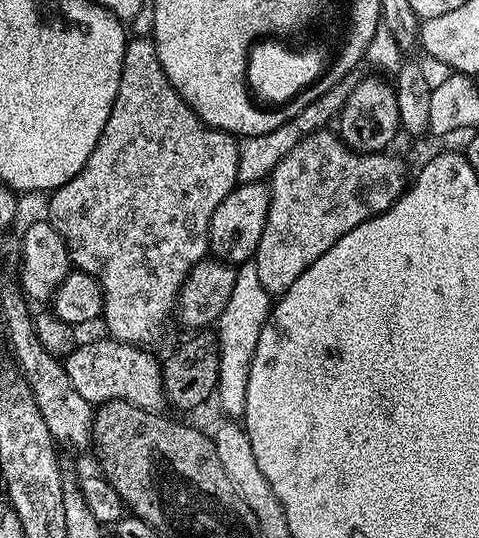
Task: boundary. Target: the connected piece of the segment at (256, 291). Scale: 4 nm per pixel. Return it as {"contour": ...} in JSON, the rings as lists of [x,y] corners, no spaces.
{"contour":[[[255,262],[239,264],[234,293],[230,293],[230,302],[226,305],[226,309],[222,309],[218,320],[220,356],[218,357],[218,385],[214,399],[215,402],[220,402],[221,409],[228,414],[225,416],[243,416],[246,405],[246,381],[250,381],[250,365],[254,361],[254,349],[258,349],[258,337],[262,333],[264,324],[268,322],[273,306],[273,296],[262,285]]]}

